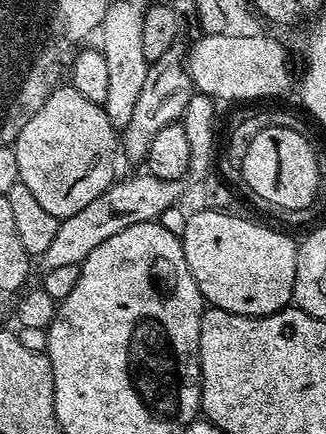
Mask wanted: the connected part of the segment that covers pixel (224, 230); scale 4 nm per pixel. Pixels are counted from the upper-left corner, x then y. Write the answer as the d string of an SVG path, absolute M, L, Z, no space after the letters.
M207 209L191 214L186 221L186 233L184 232L186 258L207 306L245 317L267 317L291 304L298 258L296 241L266 225L257 225L250 217L233 217L230 213Z

